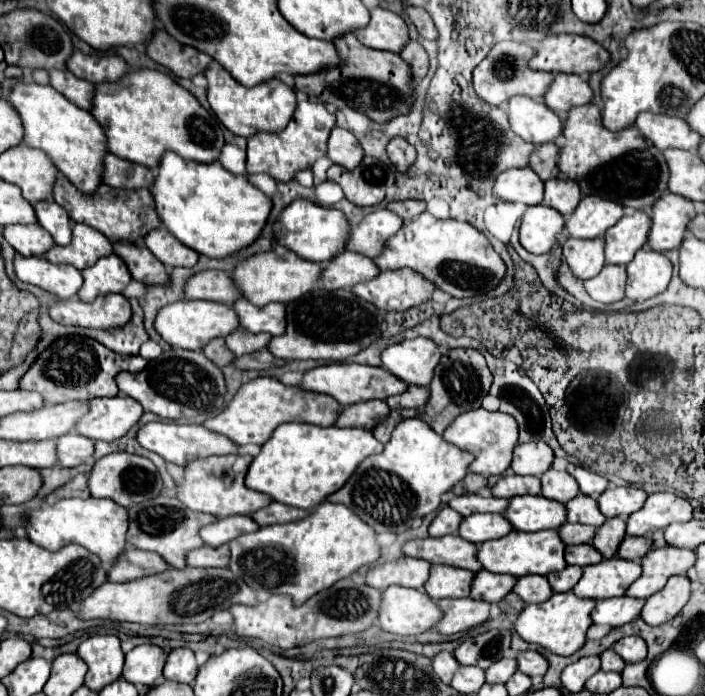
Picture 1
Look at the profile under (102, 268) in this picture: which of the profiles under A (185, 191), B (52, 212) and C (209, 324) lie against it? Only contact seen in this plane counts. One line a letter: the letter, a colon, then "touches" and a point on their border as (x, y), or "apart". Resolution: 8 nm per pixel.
A: apart
B: apart
C: apart

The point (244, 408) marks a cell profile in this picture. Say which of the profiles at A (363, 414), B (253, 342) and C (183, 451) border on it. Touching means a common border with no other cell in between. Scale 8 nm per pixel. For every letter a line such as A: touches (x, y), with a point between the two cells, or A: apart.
A: touches (338, 416)
B: apart
C: touches (221, 434)

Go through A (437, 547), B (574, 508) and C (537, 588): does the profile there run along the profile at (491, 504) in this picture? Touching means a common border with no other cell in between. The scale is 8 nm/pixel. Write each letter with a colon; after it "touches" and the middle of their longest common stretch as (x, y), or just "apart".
A: apart
B: apart
C: apart

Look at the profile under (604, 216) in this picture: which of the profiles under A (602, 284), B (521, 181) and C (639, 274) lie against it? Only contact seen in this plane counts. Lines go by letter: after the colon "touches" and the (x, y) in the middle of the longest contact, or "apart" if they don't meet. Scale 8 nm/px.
A: apart
B: apart
C: apart

